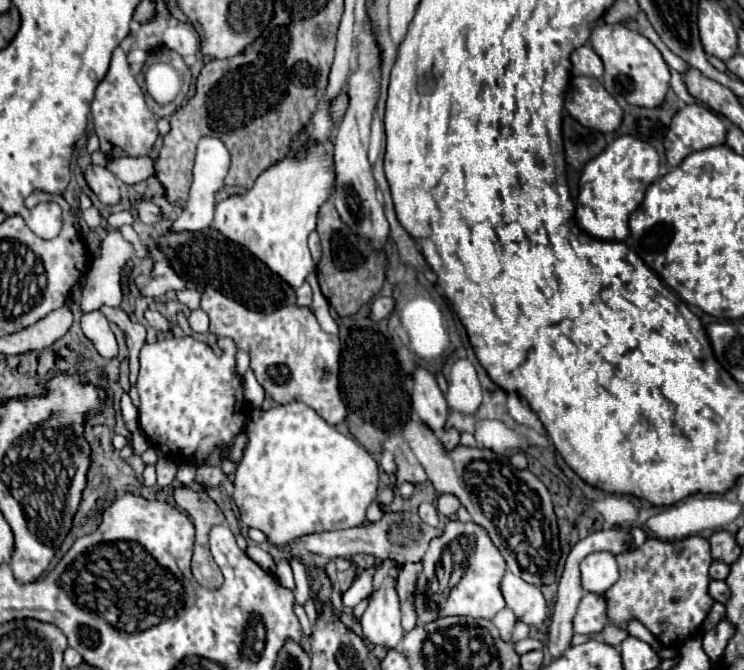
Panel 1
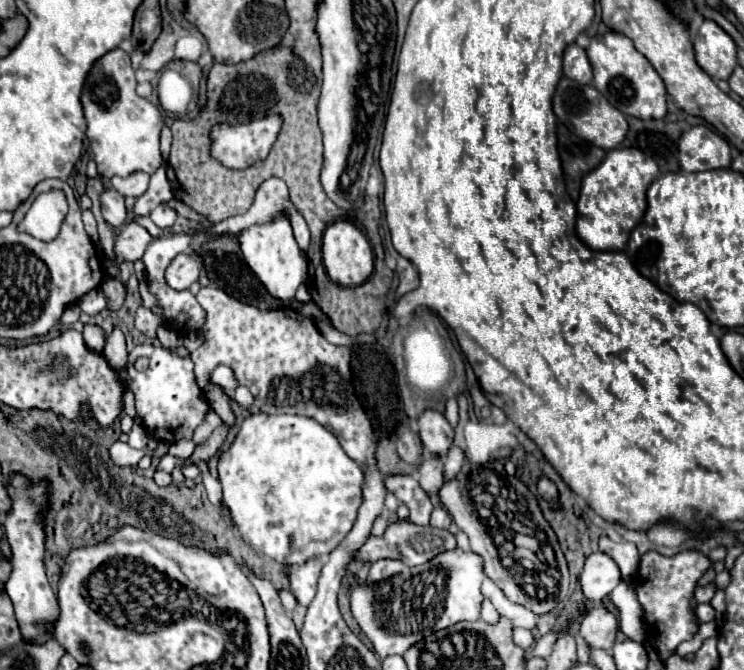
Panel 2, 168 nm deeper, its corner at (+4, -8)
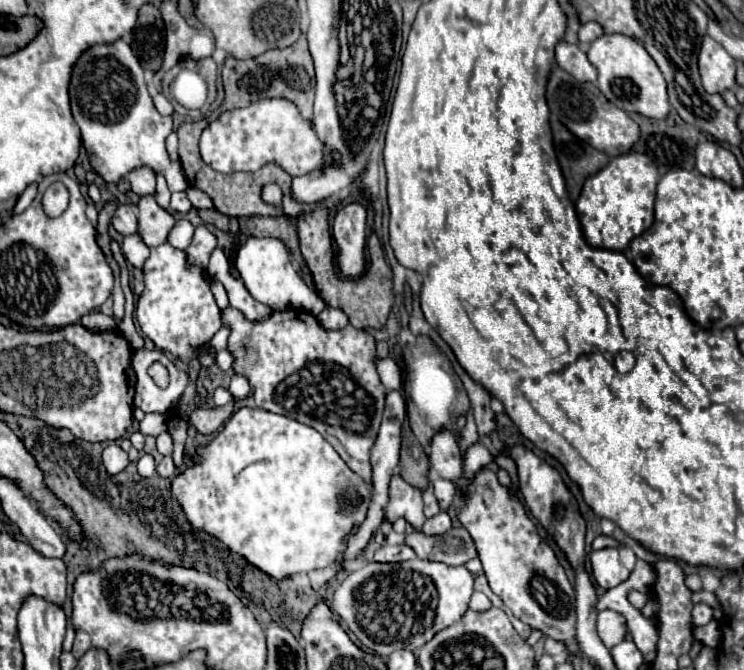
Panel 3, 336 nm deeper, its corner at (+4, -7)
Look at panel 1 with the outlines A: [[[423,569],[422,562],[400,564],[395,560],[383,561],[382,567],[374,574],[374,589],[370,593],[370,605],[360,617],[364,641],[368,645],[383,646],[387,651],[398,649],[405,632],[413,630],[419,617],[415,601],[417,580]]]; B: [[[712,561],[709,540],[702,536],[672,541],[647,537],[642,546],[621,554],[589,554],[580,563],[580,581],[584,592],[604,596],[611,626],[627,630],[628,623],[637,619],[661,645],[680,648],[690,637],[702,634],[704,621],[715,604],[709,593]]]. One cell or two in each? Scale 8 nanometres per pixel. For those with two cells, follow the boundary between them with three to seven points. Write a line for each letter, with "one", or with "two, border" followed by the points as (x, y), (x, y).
A: two, border (401, 564), (394, 577), (394, 591), (398, 596), (400, 625), (404, 633)
B: two, border (615, 555), (618, 579), (602, 594)

